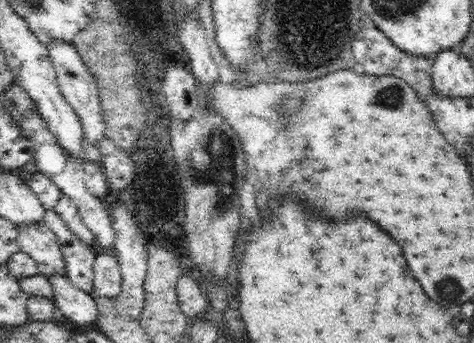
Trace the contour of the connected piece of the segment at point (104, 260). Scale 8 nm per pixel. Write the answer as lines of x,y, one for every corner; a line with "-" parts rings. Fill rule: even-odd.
112,253
95,254
92,265
94,287
101,295
116,297
122,289
122,275
116,256

